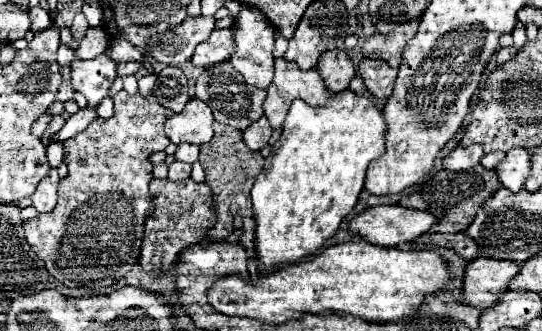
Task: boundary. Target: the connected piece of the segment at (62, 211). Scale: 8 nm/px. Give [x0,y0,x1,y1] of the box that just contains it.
[23,91,173,293]

